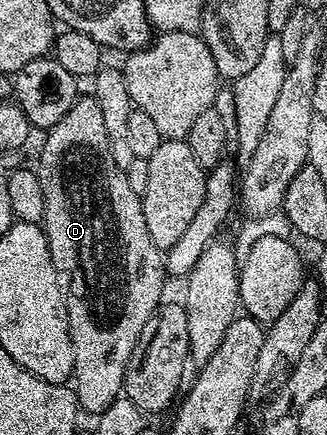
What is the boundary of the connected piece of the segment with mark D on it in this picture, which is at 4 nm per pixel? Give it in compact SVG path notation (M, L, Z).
M91 94L78 95L74 100L71 110L55 122L55 126L44 133L45 141L41 144L41 153L37 156L35 171L39 178L39 183L43 185L43 198L45 199L45 219L43 227L45 237L51 250L51 262L57 271L57 281L61 284L61 294L65 297L65 313L69 319L69 333L73 343L73 353L75 354L75 366L73 367L72 387L77 394L77 402L82 413L90 412L96 414L107 410L111 402L122 395L125 386L125 371L127 362L131 358L131 350L135 350L135 342L139 342L139 334L143 334L143 326L147 326L147 318L156 310L158 304L162 303L161 291L165 288L167 273L162 249L151 242L151 234L147 234L147 222L143 218L143 206L141 197L131 190L125 177L125 169L115 166L115 158L111 158L111 146L107 138L107 126L103 122L103 113L99 111L99 102Z

